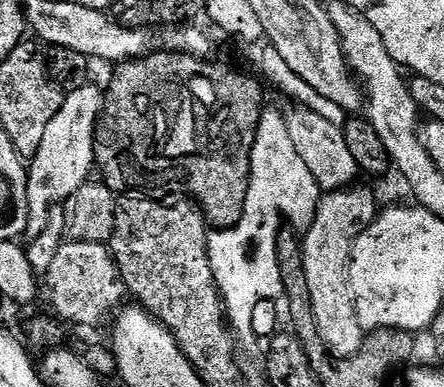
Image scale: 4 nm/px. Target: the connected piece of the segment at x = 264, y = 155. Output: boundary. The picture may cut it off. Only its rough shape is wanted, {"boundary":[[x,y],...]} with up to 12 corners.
{"boundary":[[264,109],[243,218],[209,232],[234,333],[283,293],[281,216],[308,229],[322,195],[282,111]]}

